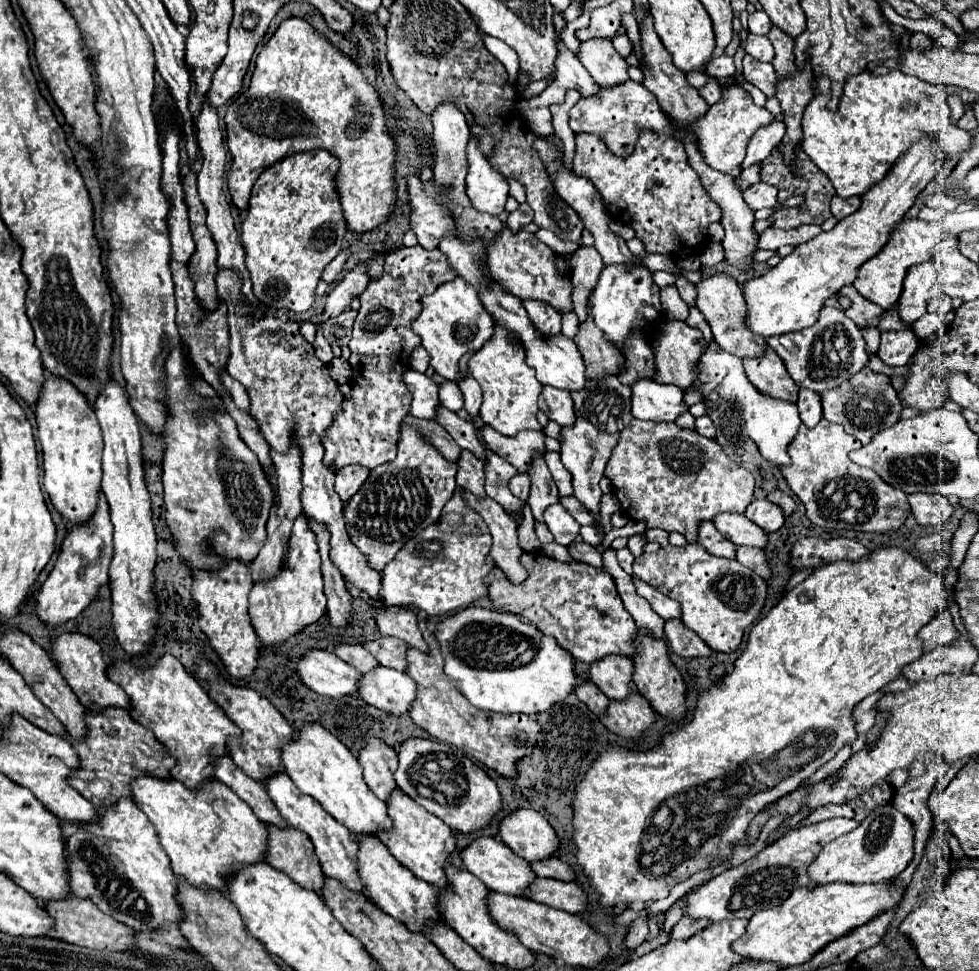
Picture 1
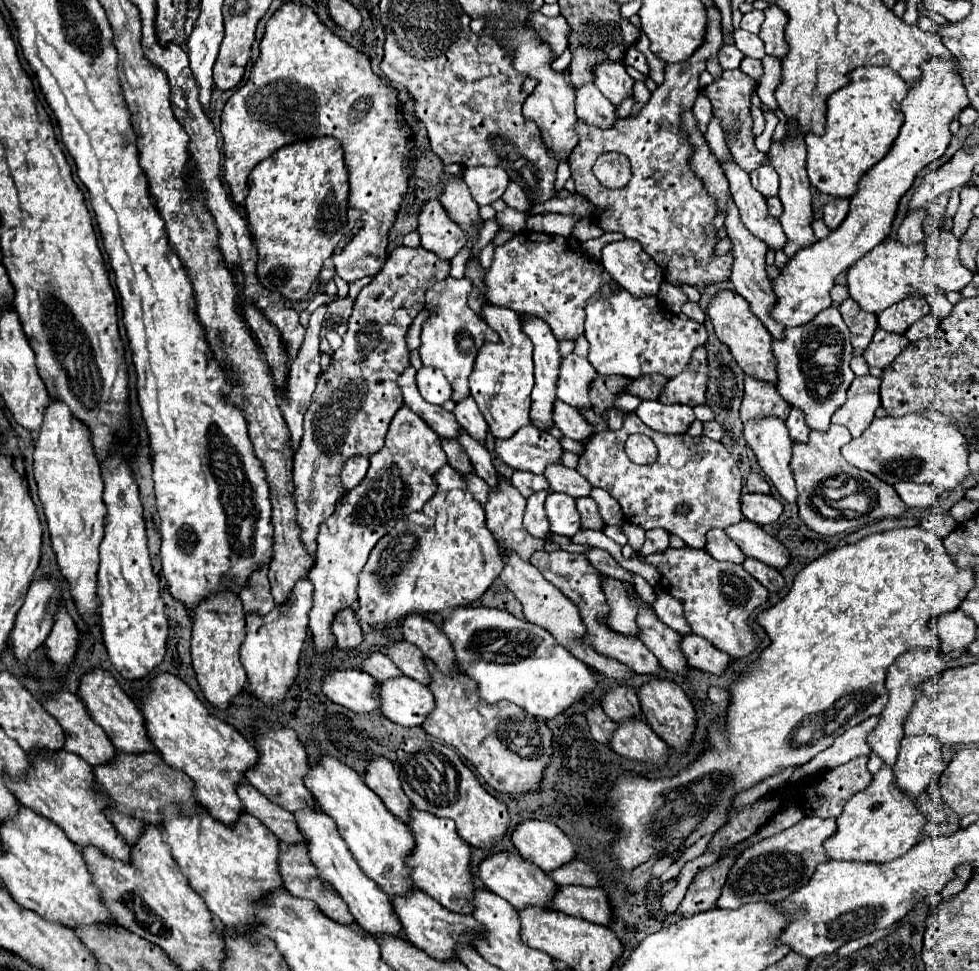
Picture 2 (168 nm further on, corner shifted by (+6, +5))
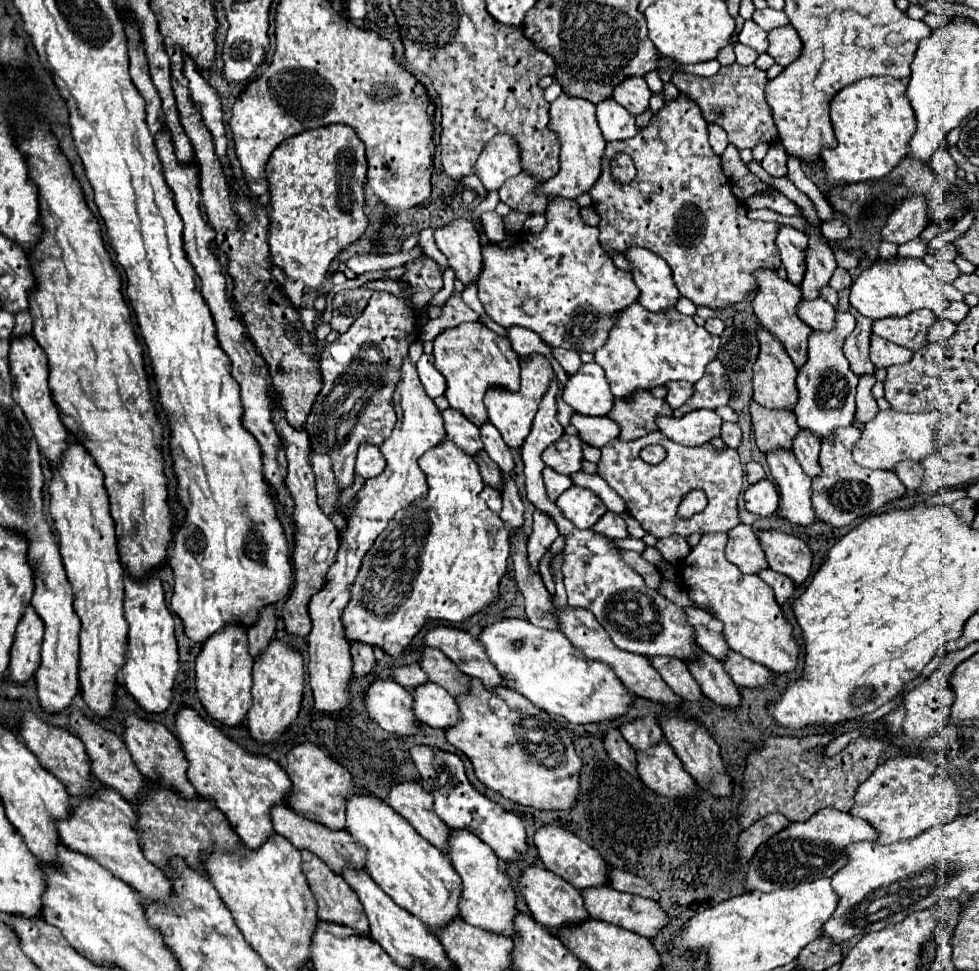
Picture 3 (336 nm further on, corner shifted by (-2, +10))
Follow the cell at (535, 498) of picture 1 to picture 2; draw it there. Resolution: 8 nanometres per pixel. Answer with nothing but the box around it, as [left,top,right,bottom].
[524,490,550,538]

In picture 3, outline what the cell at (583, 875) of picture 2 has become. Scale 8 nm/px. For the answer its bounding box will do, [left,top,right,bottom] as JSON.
[610,869,660,901]

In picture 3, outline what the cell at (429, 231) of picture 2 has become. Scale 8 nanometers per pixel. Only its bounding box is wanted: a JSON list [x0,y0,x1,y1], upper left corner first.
[434,219,482,287]

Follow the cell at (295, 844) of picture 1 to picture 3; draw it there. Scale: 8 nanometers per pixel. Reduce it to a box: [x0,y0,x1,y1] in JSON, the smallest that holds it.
[302,851,370,935]

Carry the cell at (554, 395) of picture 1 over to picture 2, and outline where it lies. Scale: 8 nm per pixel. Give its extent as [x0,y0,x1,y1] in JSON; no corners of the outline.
[552,400,592,440]

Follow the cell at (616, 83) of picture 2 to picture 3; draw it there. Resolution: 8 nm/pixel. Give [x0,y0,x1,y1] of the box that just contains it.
[614,77,652,115]

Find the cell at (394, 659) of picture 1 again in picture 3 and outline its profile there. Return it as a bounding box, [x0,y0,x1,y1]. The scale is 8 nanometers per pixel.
[420,647,470,697]

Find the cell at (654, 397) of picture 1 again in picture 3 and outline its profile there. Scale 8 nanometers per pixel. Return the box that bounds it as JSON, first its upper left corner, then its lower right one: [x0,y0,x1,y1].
[658,409,722,447]

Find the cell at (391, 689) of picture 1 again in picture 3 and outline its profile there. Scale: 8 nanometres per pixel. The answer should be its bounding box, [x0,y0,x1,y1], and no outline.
[412,683,460,729]

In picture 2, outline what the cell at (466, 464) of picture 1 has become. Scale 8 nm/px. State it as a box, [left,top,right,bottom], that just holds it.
[462,472,488,504]

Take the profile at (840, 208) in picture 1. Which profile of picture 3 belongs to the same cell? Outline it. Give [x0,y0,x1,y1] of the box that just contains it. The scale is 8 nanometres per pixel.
[822,219,850,241]

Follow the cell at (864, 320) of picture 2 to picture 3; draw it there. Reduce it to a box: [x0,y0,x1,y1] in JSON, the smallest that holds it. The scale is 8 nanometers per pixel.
[844,309,876,377]

